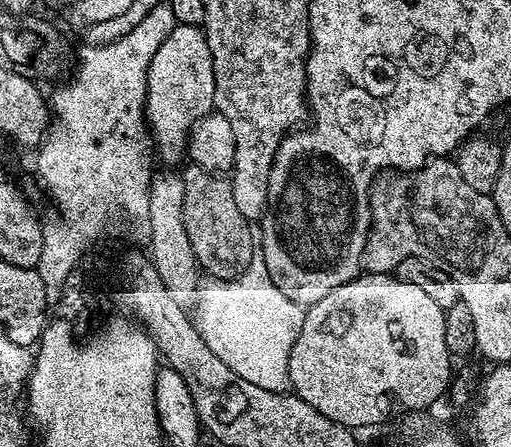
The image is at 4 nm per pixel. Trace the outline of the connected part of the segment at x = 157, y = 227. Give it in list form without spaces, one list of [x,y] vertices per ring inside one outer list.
[[[176,173],[175,175],[157,174],[150,185],[148,196],[150,197],[150,221],[148,222],[150,237],[148,243],[150,248],[152,247],[152,251],[150,250],[151,261],[158,269],[162,281],[166,281],[166,289],[170,289],[174,301],[183,305],[191,304],[195,300],[202,275],[198,270],[194,248],[187,240],[185,222],[182,219],[185,190],[181,176]]]

